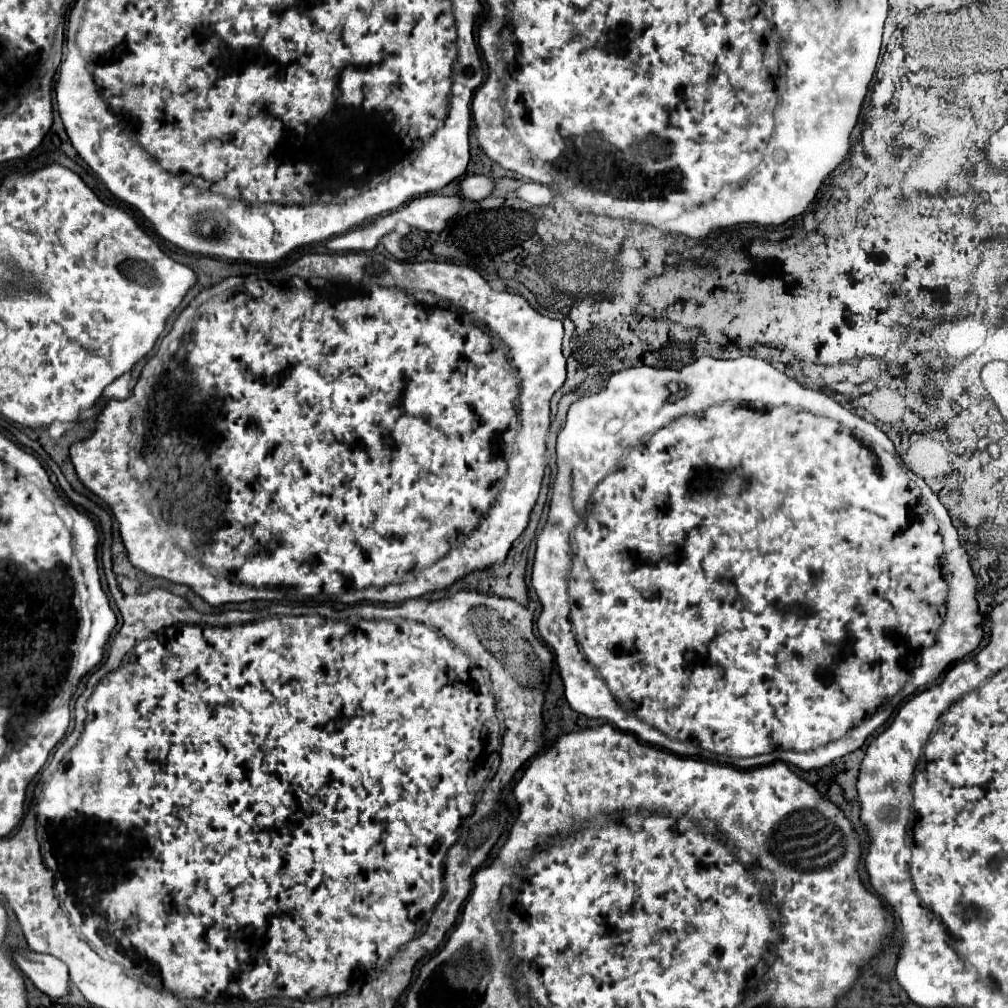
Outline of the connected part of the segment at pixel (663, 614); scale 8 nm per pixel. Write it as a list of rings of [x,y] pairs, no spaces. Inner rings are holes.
[[[700,357],[692,365],[686,365],[678,371],[652,369],[646,365],[618,371],[610,377],[607,386],[598,395],[584,397],[572,403],[566,425],[562,427],[557,437],[556,457],[557,473],[553,483],[548,521],[540,537],[536,539],[532,585],[542,603],[542,613],[536,621],[536,627],[546,647],[554,655],[560,677],[564,681],[564,689],[566,689],[564,693],[570,707],[576,713],[586,715],[588,719],[600,719],[604,723],[610,723],[624,733],[636,735],[640,741],[648,745],[672,751],[676,755],[700,757],[700,749],[708,749],[712,753],[732,757],[730,765],[734,767],[756,767],[756,765],[770,765],[774,761],[784,761],[796,765],[802,771],[812,771],[830,765],[850,755],[852,751],[860,749],[864,741],[872,735],[872,729],[882,727],[882,725],[860,725],[860,723],[864,719],[870,719],[890,697],[894,697],[902,689],[902,685],[906,687],[902,689],[900,699],[908,699],[916,691],[934,685],[954,661],[964,659],[980,645],[982,615],[978,611],[978,601],[976,601],[978,581],[970,567],[970,559],[958,541],[958,531],[954,529],[950,515],[942,507],[938,496],[922,478],[907,469],[900,455],[896,453],[892,441],[873,423],[848,411],[832,397],[824,395],[822,391],[802,387],[794,379],[774,369],[764,359],[740,357],[740,359],[724,361],[714,357]],[[731,401],[762,401],[768,405],[780,406],[753,406],[750,403],[736,405]],[[642,565],[650,567],[652,571],[646,583],[632,575],[632,571]],[[920,651],[921,663],[914,668],[912,659]]]

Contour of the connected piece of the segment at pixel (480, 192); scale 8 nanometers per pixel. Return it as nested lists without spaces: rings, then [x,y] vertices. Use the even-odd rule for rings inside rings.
[[[474,175],[474,177],[466,177],[460,183],[460,195],[464,199],[472,199],[472,201],[480,201],[484,197],[488,197],[494,189],[494,181],[490,177],[484,175]]]

